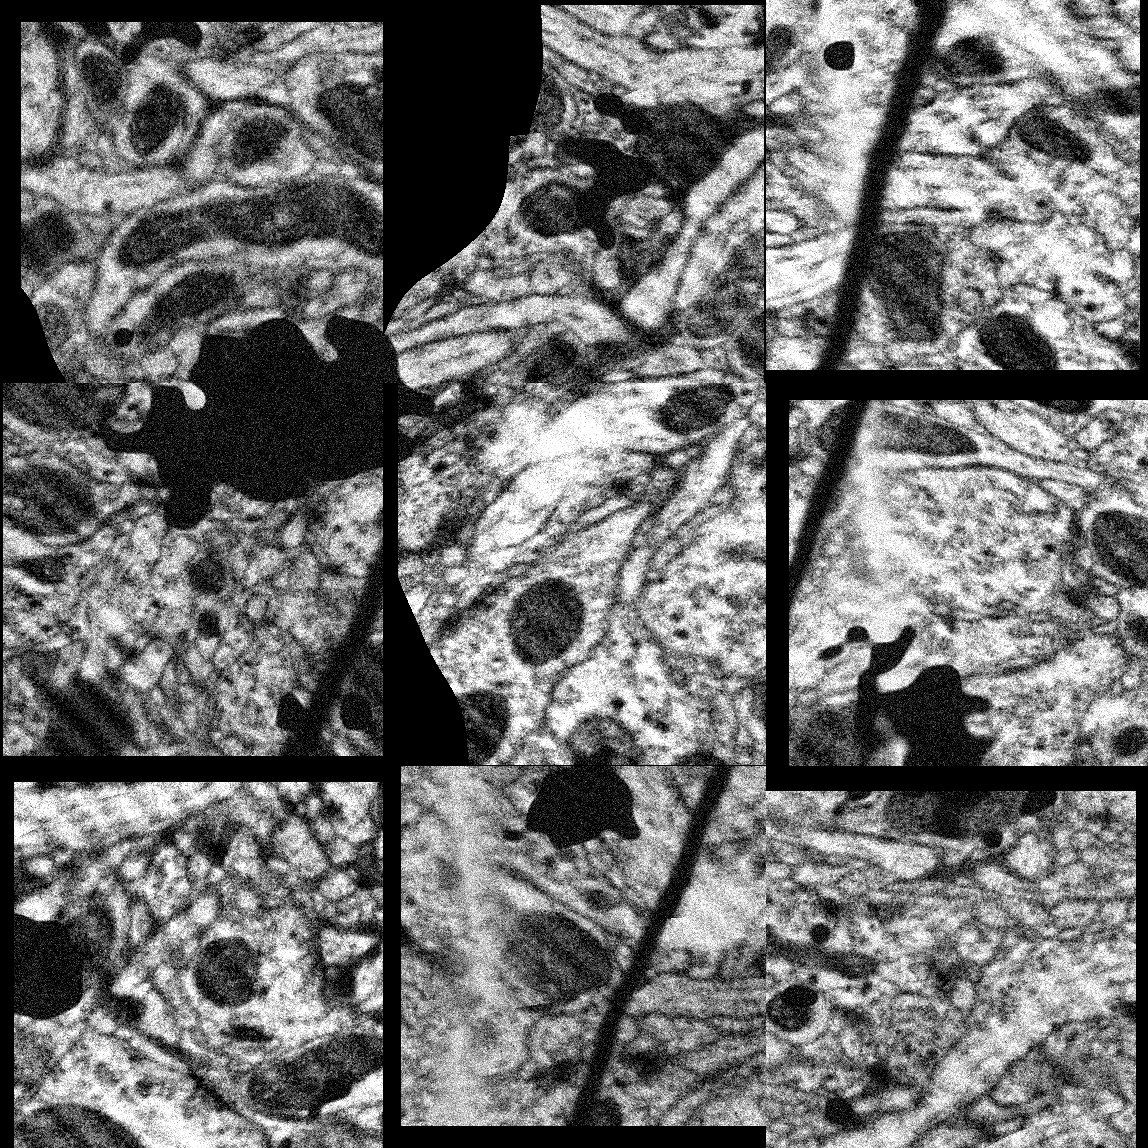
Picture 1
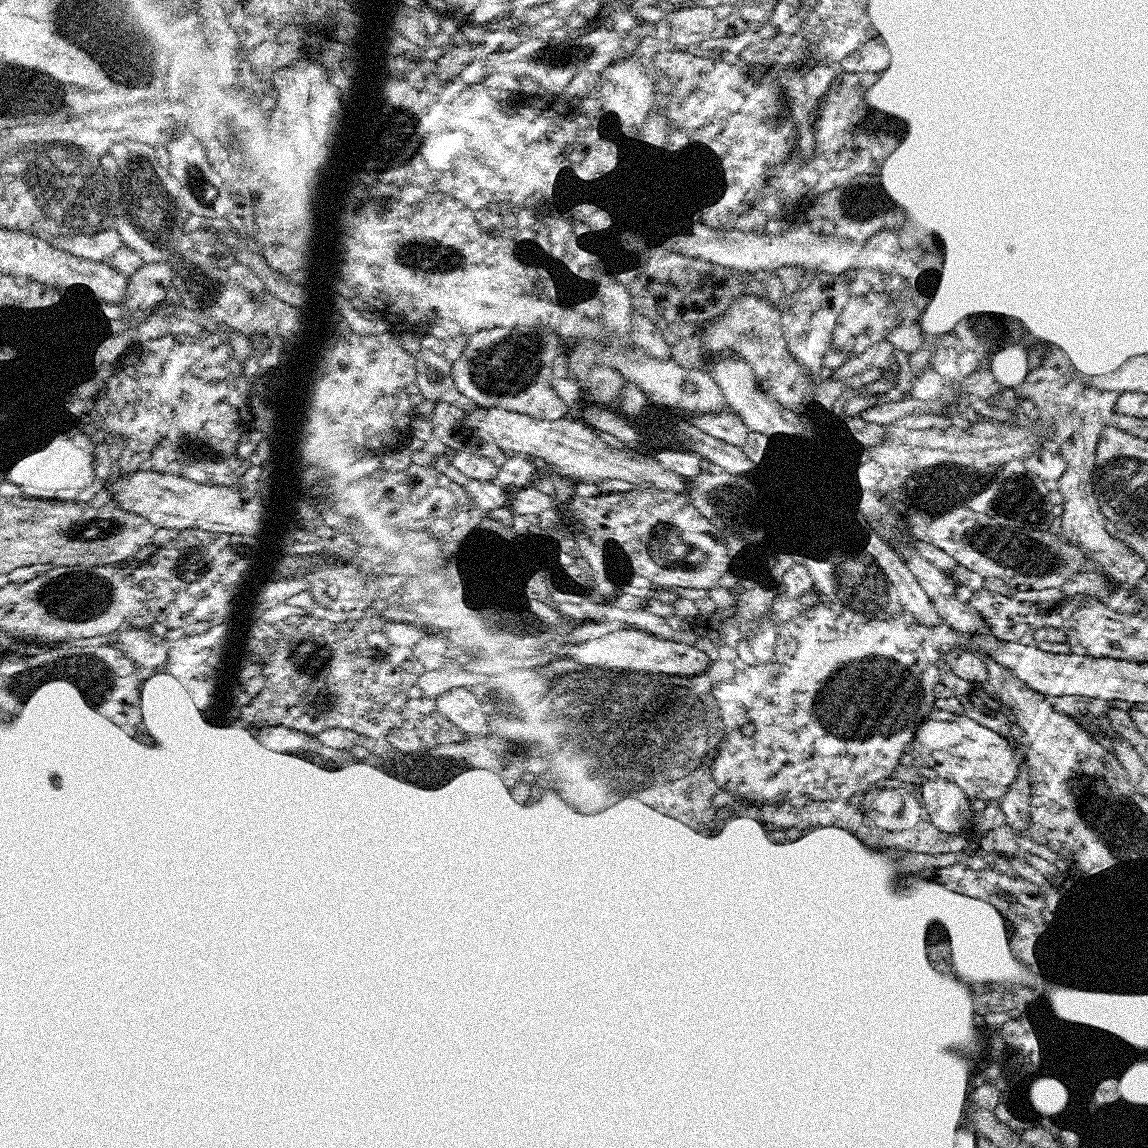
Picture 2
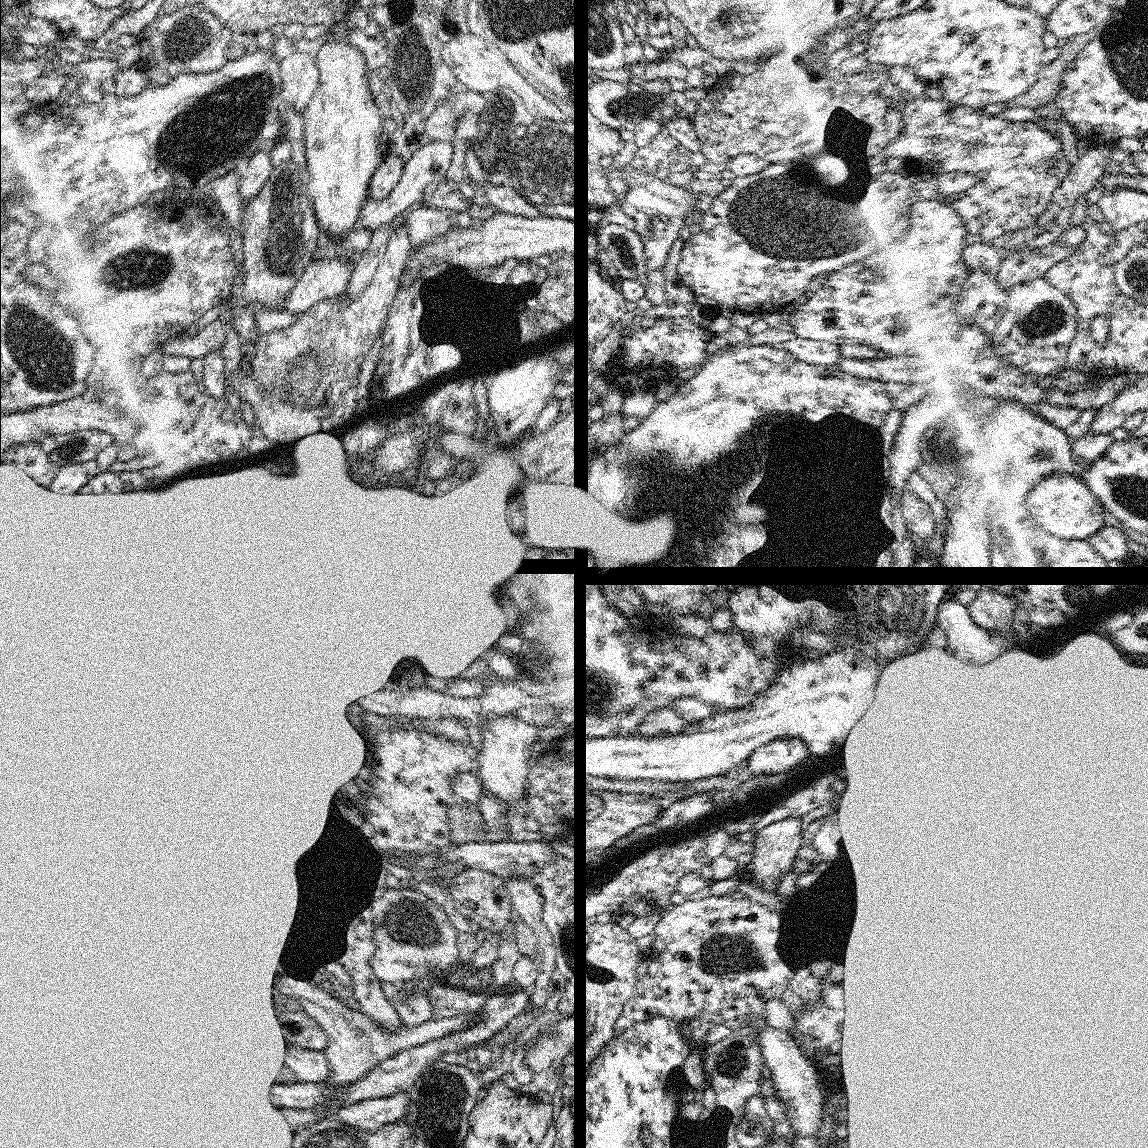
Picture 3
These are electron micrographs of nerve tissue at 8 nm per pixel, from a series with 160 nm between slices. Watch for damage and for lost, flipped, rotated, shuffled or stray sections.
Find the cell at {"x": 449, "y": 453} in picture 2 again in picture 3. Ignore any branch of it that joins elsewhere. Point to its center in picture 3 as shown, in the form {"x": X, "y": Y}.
{"x": 68, "y": 479}

